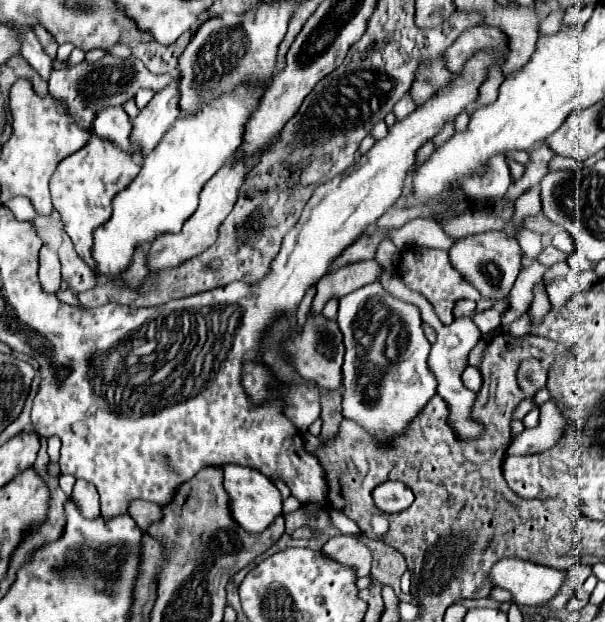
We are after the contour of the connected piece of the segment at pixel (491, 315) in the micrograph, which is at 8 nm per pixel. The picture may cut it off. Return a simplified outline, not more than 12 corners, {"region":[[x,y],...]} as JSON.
{"region":[[494,307],[476,311],[472,321],[482,333],[500,327],[500,313]]}

